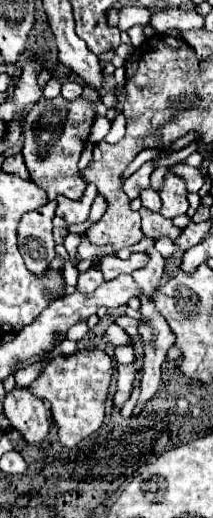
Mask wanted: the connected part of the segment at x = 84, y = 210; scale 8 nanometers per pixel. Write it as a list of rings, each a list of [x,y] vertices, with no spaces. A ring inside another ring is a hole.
[[[88,184],[86,192],[84,192],[84,198],[82,200],[68,200],[64,196],[56,198],[58,202],[58,208],[56,208],[56,214],[60,218],[66,220],[66,224],[80,224],[80,222],[86,222],[88,220],[88,214],[90,214],[90,206],[96,198],[96,186],[94,184]]]

